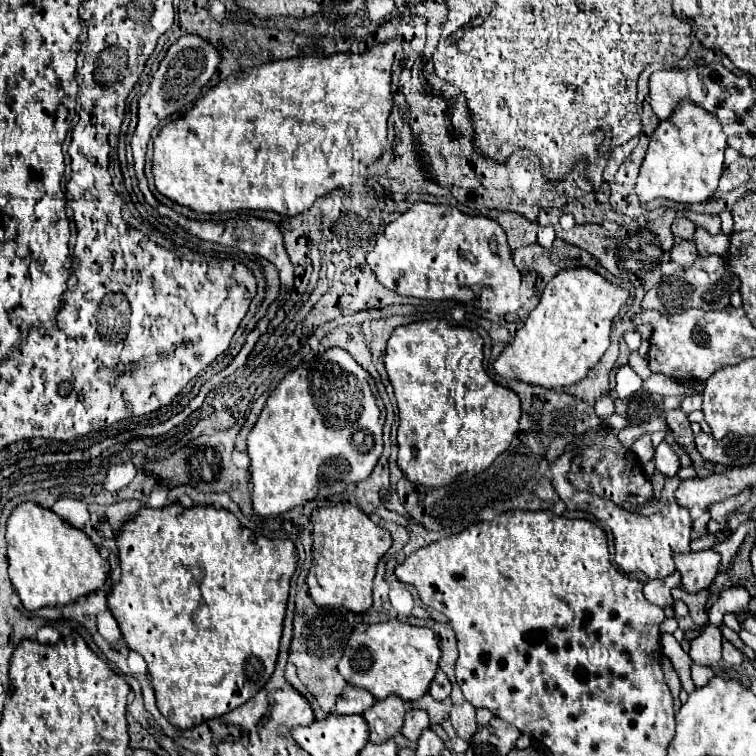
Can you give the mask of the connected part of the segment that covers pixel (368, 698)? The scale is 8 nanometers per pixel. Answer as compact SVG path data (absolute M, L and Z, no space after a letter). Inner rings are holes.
M348 685L348 687L342 691L342 695L338 697L338 701L336 701L336 713L340 713L340 715L364 713L368 707L372 707L372 703L374 703L372 693Z

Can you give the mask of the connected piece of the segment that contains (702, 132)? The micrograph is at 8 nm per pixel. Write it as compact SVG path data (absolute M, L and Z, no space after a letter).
M686 99L666 121L660 121L656 127L636 179L636 195L640 201L664 197L684 205L710 199L724 169L724 149L726 135L720 121L712 113Z

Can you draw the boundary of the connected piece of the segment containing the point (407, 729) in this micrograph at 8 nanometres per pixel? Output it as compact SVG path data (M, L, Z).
M410 709L406 713L406 719L404 719L404 727L402 727L402 733L406 739L410 741L418 741L420 733L424 729L428 729L430 723L428 723L428 713L422 711L422 709Z

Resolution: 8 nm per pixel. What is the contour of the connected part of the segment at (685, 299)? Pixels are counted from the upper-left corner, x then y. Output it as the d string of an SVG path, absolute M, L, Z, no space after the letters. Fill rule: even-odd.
M706 255L706 257L696 257L692 267L680 269L674 275L662 277L660 285L652 287L642 301L644 309L656 309L660 313L680 313L690 307L698 307L704 311L716 311L724 309L730 303L732 293L740 289L740 279L724 267L724 259L718 255Z

